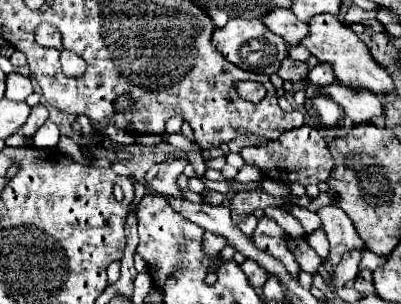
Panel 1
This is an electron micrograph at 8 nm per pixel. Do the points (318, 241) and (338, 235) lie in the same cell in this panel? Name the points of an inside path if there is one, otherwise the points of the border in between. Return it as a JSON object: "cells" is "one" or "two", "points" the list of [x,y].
{"cells":"two","points":[[322,229],[325,231],[325,234],[327,234],[329,244],[331,244],[329,256],[327,256],[325,259]]}

